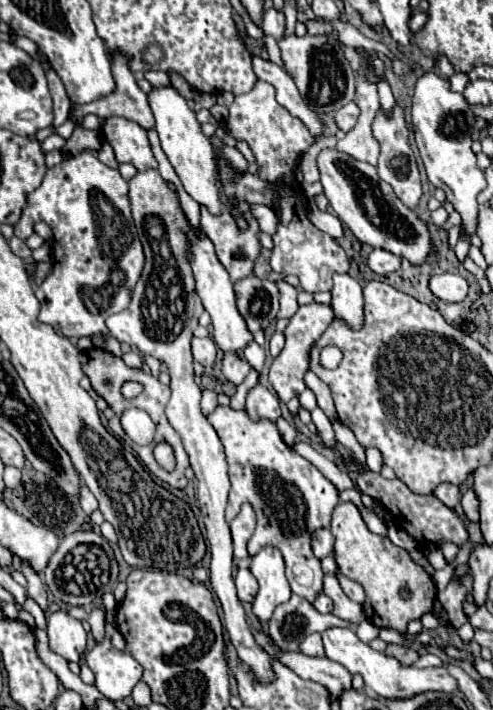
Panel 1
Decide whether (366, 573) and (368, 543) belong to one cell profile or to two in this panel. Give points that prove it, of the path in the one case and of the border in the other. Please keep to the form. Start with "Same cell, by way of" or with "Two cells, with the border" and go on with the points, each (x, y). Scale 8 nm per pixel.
Same cell, by way of (368, 565)

